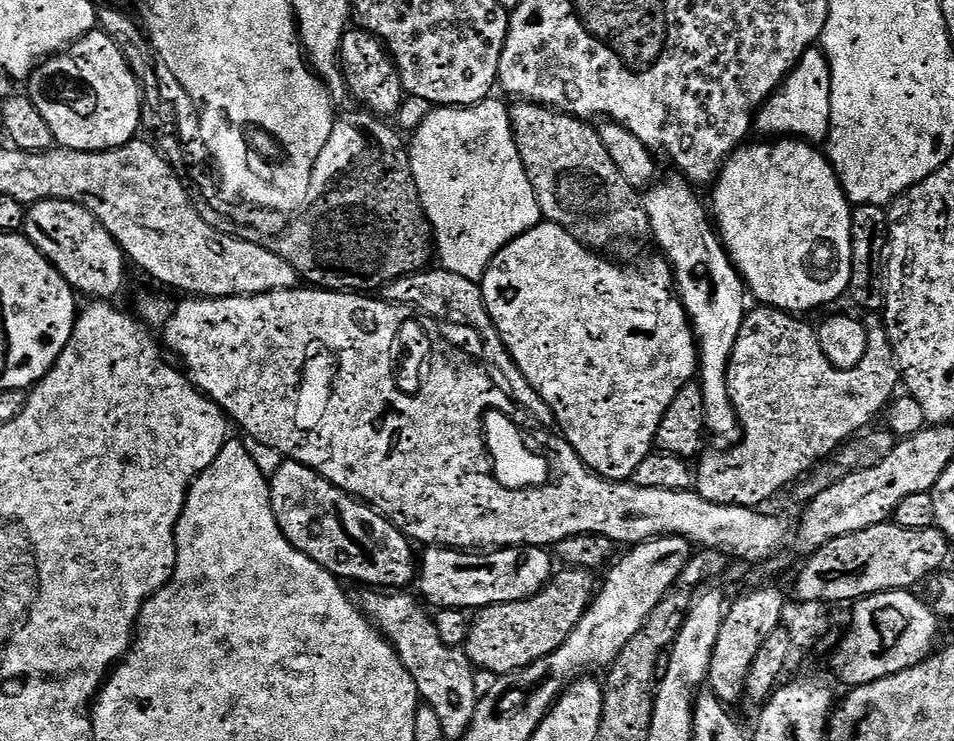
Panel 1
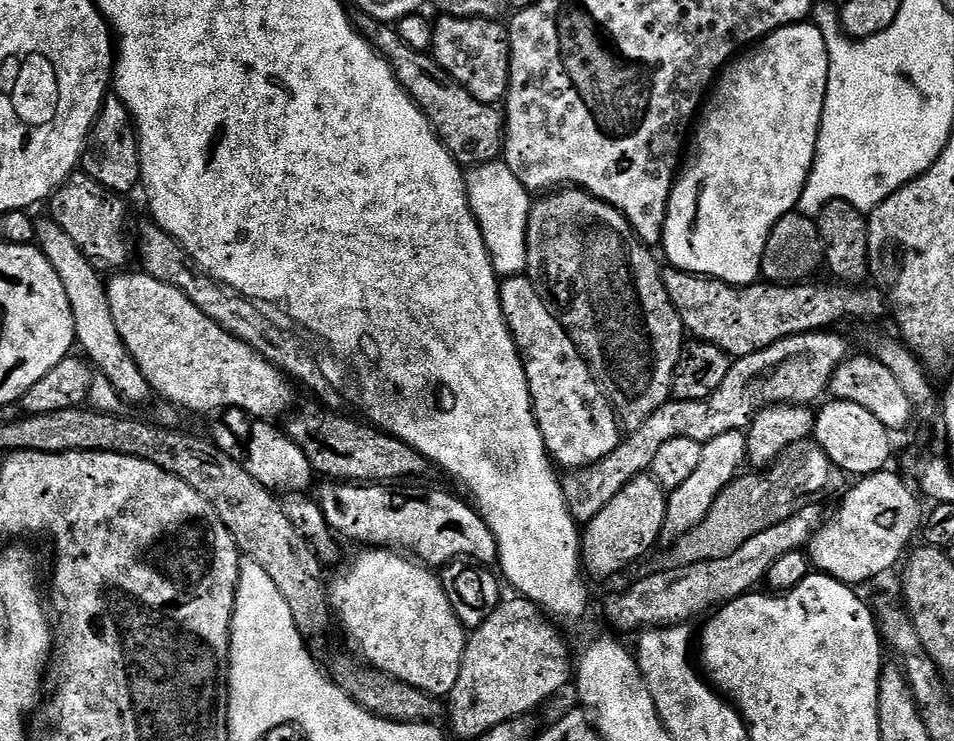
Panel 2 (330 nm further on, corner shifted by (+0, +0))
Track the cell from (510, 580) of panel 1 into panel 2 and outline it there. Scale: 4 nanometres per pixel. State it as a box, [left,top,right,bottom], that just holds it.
[318,482,496,566]

